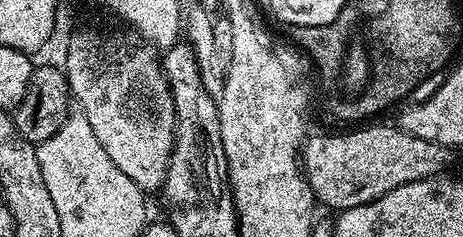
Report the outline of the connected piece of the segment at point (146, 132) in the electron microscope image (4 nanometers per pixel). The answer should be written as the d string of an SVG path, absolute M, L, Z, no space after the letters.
M121 30L114 34L75 31L65 50L63 69L70 95L86 114L91 132L103 144L103 152L111 156L115 168L131 176L140 190L157 192L165 183L169 157L173 155L177 113L158 51L140 34Z

